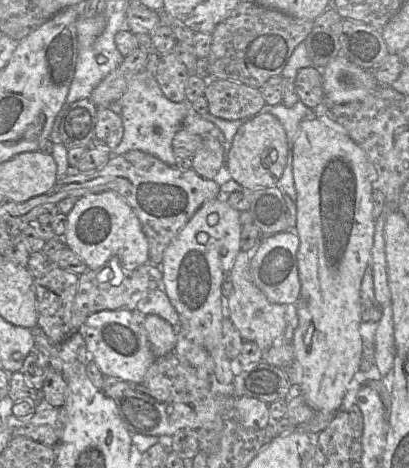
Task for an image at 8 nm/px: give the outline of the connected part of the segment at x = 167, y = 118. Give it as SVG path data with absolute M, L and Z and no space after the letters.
M146 69L130 79L127 90L118 100L118 103L122 108L120 116L124 133L119 145L112 150L112 156L121 155L130 150L139 150L151 154L167 165L174 167L176 155L172 147L172 139L182 129L183 120L191 110L191 103L170 101L163 94L155 77Z

